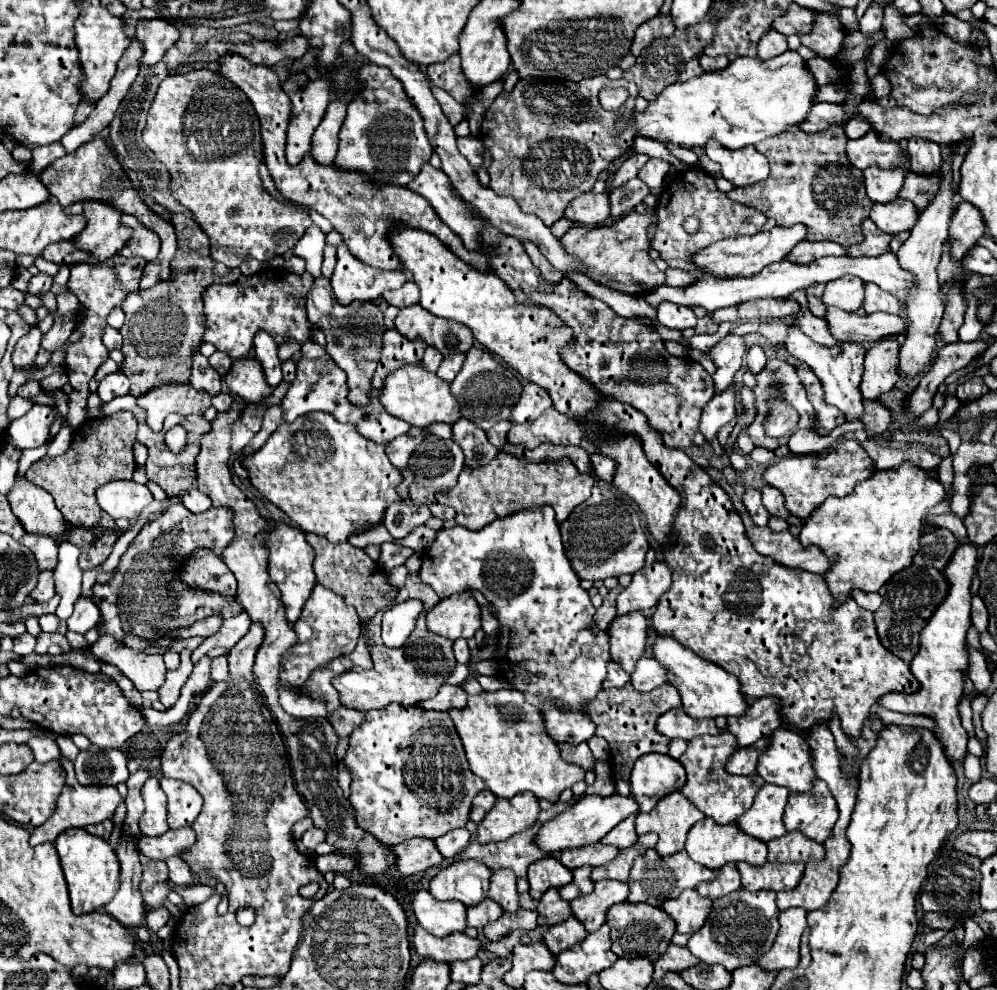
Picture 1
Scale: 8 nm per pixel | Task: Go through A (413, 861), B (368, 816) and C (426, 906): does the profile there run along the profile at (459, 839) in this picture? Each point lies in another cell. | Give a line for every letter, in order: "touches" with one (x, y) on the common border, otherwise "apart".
A: touches (438, 849)
B: touches (448, 831)
C: apart

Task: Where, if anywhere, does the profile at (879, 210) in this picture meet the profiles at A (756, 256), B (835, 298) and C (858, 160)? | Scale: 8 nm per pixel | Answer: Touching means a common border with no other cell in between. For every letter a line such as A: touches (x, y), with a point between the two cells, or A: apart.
A: apart
B: apart
C: apart

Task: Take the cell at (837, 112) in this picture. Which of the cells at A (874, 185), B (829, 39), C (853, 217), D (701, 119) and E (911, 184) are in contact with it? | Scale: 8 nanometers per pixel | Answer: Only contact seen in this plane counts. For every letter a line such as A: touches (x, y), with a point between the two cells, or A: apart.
A: apart
B: apart
C: touches (818, 131)
D: touches (805, 115)
E: apart

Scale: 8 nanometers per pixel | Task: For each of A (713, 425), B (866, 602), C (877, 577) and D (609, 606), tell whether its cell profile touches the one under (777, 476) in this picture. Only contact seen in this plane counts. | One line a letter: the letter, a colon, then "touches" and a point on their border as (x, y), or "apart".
A: apart
B: apart
C: touches (838, 496)
D: apart

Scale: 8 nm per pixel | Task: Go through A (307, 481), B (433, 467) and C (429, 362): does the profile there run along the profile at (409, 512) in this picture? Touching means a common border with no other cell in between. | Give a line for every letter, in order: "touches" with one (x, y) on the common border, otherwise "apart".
A: touches (388, 507)
B: touches (416, 504)
C: apart

